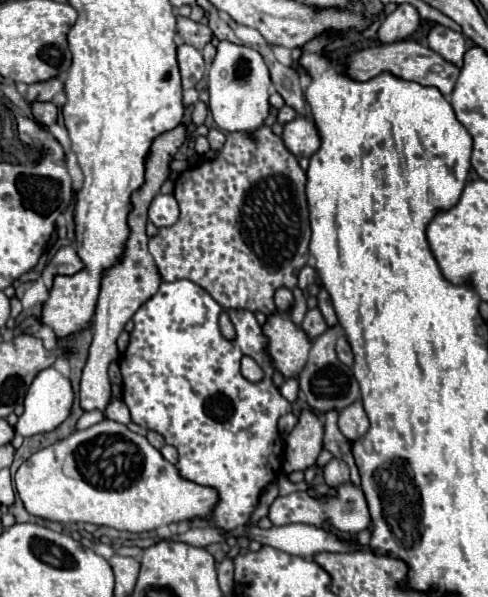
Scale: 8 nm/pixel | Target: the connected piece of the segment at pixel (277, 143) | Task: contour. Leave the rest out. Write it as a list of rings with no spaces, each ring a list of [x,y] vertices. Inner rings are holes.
[[[260,126],[254,132],[232,132],[228,134],[226,144],[220,150],[220,156],[214,160],[200,160],[198,164],[186,168],[178,178],[176,178],[176,188],[174,196],[180,204],[180,218],[176,224],[170,228],[160,228],[154,238],[150,238],[150,254],[156,260],[156,266],[160,270],[160,276],[164,282],[174,282],[180,278],[190,278],[192,282],[198,282],[198,286],[206,288],[212,298],[222,306],[222,308],[248,308],[248,310],[260,310],[264,314],[274,314],[274,292],[278,288],[294,288],[298,284],[298,268],[294,262],[308,262],[308,242],[310,242],[310,224],[308,224],[308,204],[306,204],[306,194],[304,194],[304,184],[306,184],[306,174],[298,166],[298,160],[286,150],[284,142],[268,128]]]

